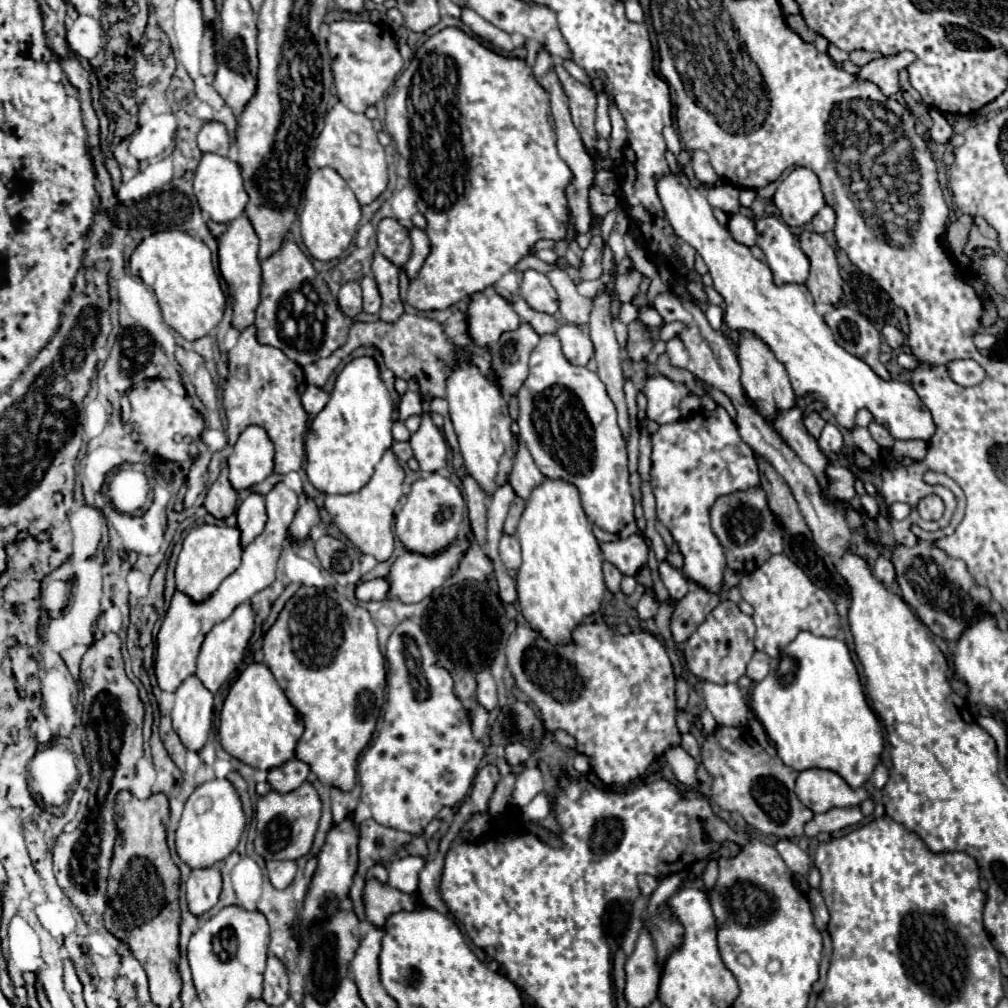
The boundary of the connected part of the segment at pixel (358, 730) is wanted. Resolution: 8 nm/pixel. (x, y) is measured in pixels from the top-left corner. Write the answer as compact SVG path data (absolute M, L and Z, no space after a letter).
M300 587L264 635L262 651L266 667L304 717L306 729L296 745L296 757L308 763L322 783L350 791L356 783L356 759L372 739L386 687L386 661L380 653L376 625L370 613L360 605L336 597L336 593L328 595L314 587Z

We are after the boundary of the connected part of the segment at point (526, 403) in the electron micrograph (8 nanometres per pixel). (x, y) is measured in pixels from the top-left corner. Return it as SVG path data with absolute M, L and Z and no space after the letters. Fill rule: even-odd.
M554 333L542 335L540 343L530 355L530 375L518 391L518 425L520 437L526 441L534 463L550 479L564 479L578 487L584 513L588 519L610 533L620 533L630 521L634 521L634 497L630 489L628 449L626 439L618 427L618 415L612 399L606 393L598 373L572 365L560 347L560 339Z

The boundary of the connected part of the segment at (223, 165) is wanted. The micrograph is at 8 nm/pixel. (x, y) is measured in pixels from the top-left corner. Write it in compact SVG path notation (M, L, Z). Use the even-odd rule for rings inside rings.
M218 153L202 155L194 177L194 193L202 211L206 211L216 223L230 223L238 219L248 203L248 193L244 189L242 179L242 167L238 165L238 161L232 161L230 157L222 157Z

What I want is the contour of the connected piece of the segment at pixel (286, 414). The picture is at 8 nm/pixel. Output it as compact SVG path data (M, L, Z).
M246 327L236 347L228 353L228 379L222 393L222 405L228 419L228 443L236 443L238 435L248 425L260 425L268 431L276 445L276 473L298 471L304 461L304 435L308 413L300 399L304 393L304 373L298 363L288 359L280 349L260 345L256 341L256 327Z

